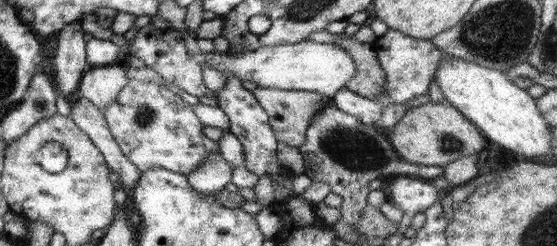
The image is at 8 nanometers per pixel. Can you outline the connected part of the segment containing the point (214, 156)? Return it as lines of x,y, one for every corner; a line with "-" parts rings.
220,149
213,151
197,169
186,177
193,190
201,194
218,192
231,182
232,166

